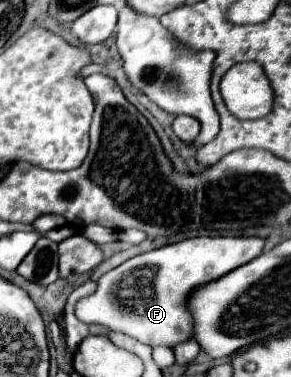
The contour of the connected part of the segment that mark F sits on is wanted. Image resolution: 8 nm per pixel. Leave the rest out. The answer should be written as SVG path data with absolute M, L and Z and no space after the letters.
M192 237L152 249L128 259L98 279L98 289L76 303L76 317L100 323L114 331L130 333L134 339L156 347L174 347L192 337L192 315L186 307L188 293L228 271L252 261L264 249L262 237Z

